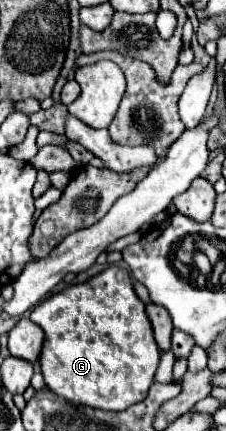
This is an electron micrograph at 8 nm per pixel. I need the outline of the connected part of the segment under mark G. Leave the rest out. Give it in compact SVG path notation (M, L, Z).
M109 266L107 270L99 272L97 276L93 276L83 284L67 286L65 290L37 304L31 310L29 318L37 326L41 326L45 332L39 366L41 366L45 384L57 396L75 404L87 404L91 408L115 410L115 412L145 400L149 386L153 384L161 352L155 344L153 328L145 314L145 304L137 298L131 284L131 274L125 272L125 268Z

